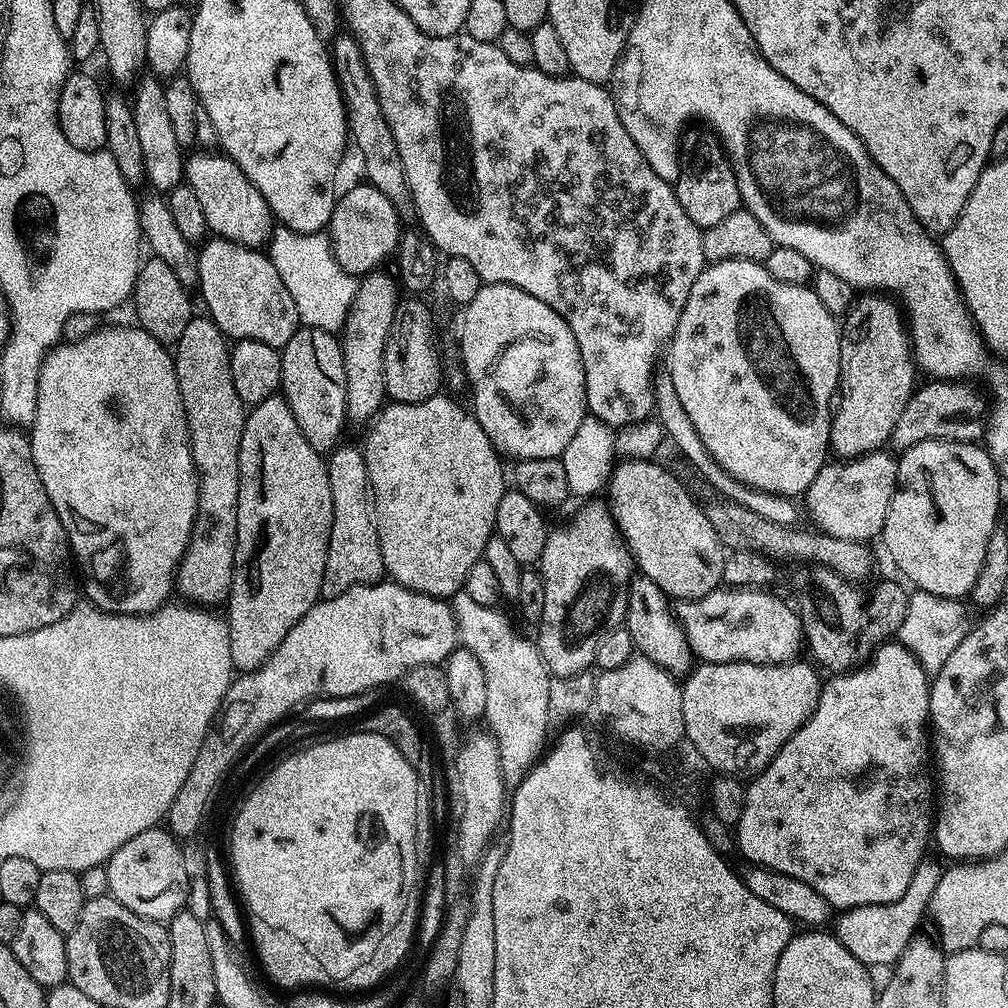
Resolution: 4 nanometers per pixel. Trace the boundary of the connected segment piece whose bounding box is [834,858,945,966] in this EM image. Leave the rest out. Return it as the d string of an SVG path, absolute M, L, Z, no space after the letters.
M925 858L918 862L914 870L914 878L910 878L910 886L906 894L902 894L902 898L889 904L867 904L857 908L845 908L837 915L840 917L836 920L834 935L837 940L843 940L846 950L850 950L850 954L854 954L858 962L866 966L895 965L902 950L906 950L912 937L921 931L920 922L923 918L925 920L932 907L934 890L938 890L938 882L945 869L945 865L939 859L936 860Z

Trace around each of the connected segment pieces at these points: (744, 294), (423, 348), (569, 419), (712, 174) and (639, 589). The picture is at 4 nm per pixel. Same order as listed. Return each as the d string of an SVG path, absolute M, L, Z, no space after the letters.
M723 260L717 264L709 263L700 271L694 286L690 286L690 298L686 298L682 318L678 318L678 326L667 345L666 368L672 373L674 390L678 390L678 399L681 400L686 414L690 414L690 422L694 422L698 438L702 438L714 462L718 462L718 466L722 466L726 474L738 478L738 482L749 488L773 492L779 496L796 498L799 492L800 495L807 493L810 482L814 482L830 456L828 439L832 429L834 397L840 382L840 330L837 317L832 316L826 306L822 306L822 301L812 287L790 286L790 282L778 282L778 278L770 278L763 263L755 260Z
M404 298L394 310L384 351L384 390L389 401L417 404L437 395L440 388L440 352L436 349L436 324L420 298Z
M481 283L478 294L474 294L472 301L463 305L464 321L460 324L460 356L464 359L464 372L468 375L468 384L472 387L472 404L471 411L474 413L476 420L486 430L486 438L496 447L501 457L508 458L512 456L513 461L529 460L530 458L559 458L566 450L566 445L570 443L570 438L574 438L574 433L578 426L582 426L586 415L586 401L584 399L584 367L582 358L578 350L578 342L566 326L566 322L546 302L538 302L534 294L526 294L518 286L509 284L486 284Z
M707 134L700 140L700 145L692 152L692 157L687 157L686 163L681 167L680 177L674 182L676 197L678 202L682 202L682 210L686 210L686 218L690 218L690 222L694 222L701 230L722 222L722 218L741 211L740 191L738 190L738 182L736 175L732 169L732 164L728 161L723 144L716 139L715 135Z
M643 578L633 579L628 589L628 614L626 627L630 638L634 638L636 652L646 657L650 662L662 666L673 676L680 678L692 671L694 657L692 647L684 633L684 627L679 622L677 613L668 609L669 597L653 580Z

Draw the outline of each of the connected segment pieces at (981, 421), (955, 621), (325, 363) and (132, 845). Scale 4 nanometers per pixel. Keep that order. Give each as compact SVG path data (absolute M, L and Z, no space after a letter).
M937 379L928 383L932 384L921 383L913 391L906 402L906 410L902 410L898 422L894 422L891 447L903 450L927 440L979 441L986 432L986 402L984 404L971 388L971 383Z
M919 590L911 593L906 618L902 618L898 633L898 642L903 648L910 650L914 658L918 658L922 670L930 678L936 676L942 666L946 666L946 658L950 658L950 654L958 650L958 642L962 642L962 638L966 638L970 630L968 612L960 604L963 603L951 596L939 596Z
M297 328L280 352L282 378L280 387L285 402L298 422L298 430L306 434L306 442L321 454L331 453L341 443L340 431L346 425L346 370L340 340L333 333L317 328Z
M160 826L134 834L134 838L130 838L106 861L110 878L108 890L112 899L144 920L167 922L185 911L188 864L184 861L184 852L179 843L181 841L171 831Z

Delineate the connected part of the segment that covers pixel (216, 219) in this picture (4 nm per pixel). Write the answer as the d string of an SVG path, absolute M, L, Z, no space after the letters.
M208 150L201 151L199 154L201 156L189 155L187 157L184 166L184 180L194 190L194 194L198 194L198 203L206 214L209 233L221 240L238 242L247 248L263 249L274 231L274 217L266 198L258 194L254 182L250 182L250 178L246 178L246 174L242 174L240 167L229 160L227 155L212 156L216 154Z

